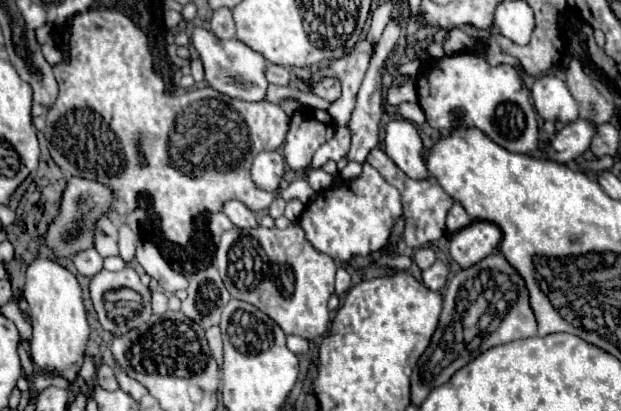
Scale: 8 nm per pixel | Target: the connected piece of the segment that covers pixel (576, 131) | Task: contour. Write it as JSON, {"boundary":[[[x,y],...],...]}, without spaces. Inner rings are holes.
{"boundary":[[[576,120],[572,124],[566,124],[552,142],[546,144],[546,158],[554,160],[558,164],[570,164],[570,160],[580,158],[594,136],[594,128],[586,120]]]}

